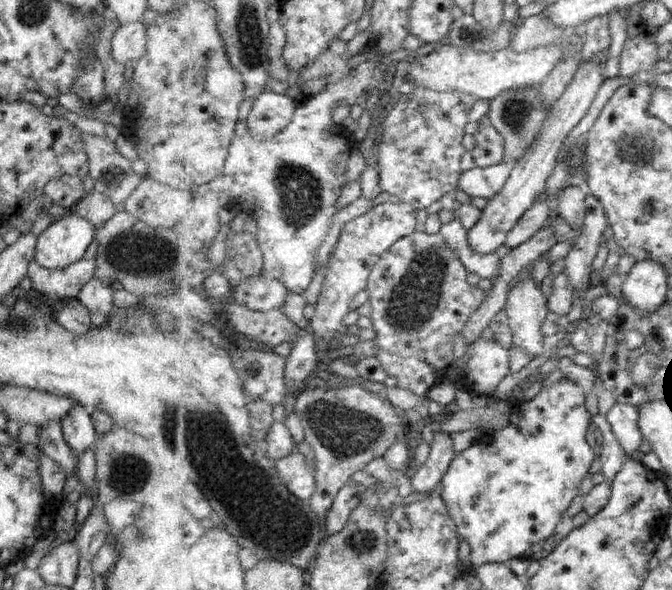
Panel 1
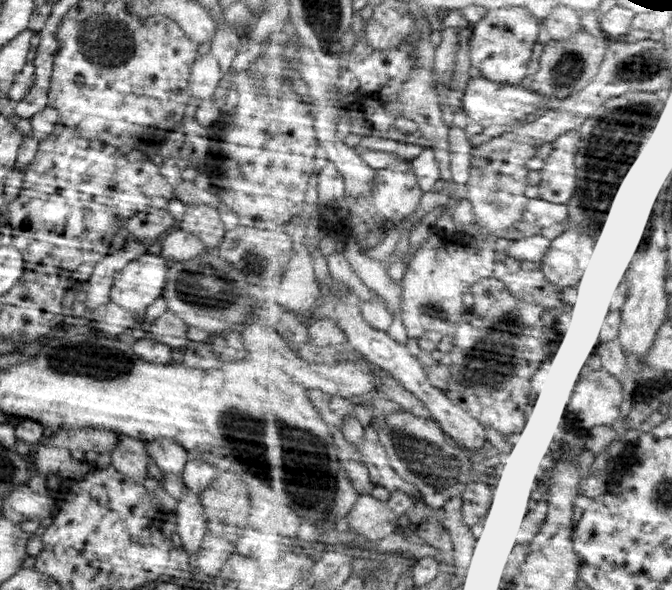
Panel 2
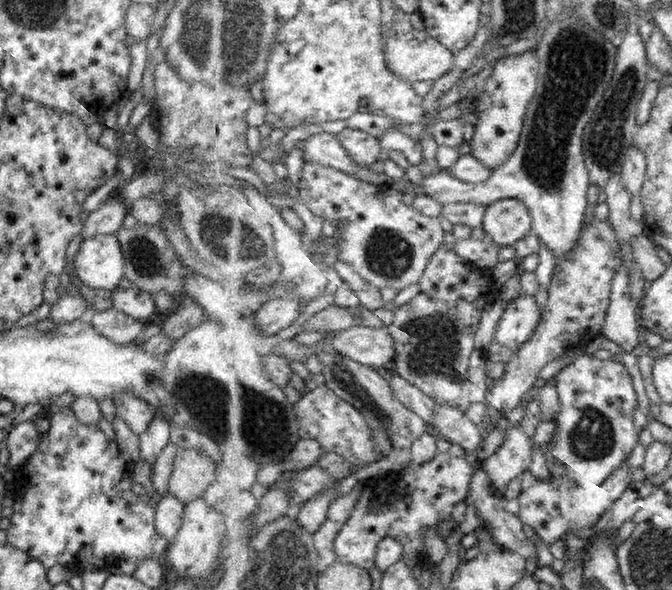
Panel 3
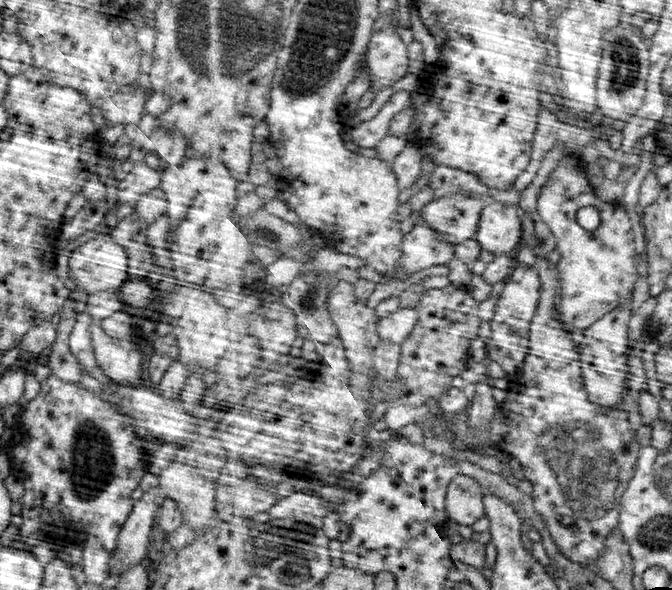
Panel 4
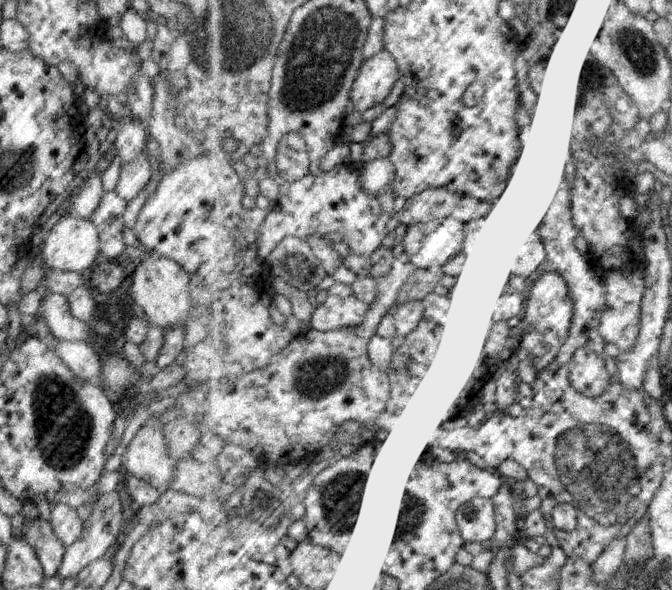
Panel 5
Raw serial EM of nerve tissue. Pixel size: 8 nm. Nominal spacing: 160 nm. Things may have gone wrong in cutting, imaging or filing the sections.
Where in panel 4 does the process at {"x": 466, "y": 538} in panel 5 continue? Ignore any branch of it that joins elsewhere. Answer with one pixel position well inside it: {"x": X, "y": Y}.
{"x": 467, "y": 506}

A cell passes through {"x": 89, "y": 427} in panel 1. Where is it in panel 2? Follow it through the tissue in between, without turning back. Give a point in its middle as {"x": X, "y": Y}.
{"x": 169, "y": 456}

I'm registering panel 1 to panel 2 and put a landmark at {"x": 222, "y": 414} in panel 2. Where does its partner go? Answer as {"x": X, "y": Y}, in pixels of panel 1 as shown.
{"x": 134, "y": 377}

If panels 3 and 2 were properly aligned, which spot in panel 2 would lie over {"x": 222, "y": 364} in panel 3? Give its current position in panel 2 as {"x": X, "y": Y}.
{"x": 257, "y": 393}

